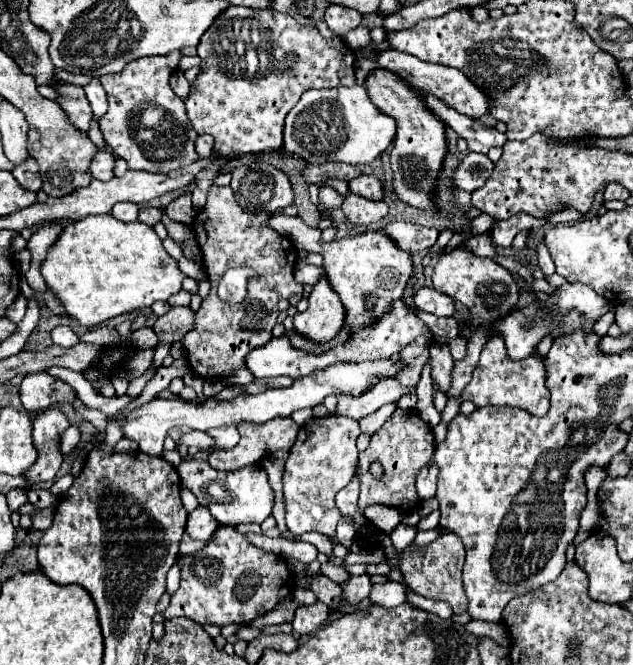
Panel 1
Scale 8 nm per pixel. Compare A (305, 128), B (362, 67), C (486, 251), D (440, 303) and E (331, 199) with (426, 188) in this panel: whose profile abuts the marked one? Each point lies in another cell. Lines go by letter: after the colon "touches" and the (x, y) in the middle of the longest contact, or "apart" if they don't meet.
A: touches (382, 113)
B: touches (393, 74)
C: apart
D: apart
E: apart

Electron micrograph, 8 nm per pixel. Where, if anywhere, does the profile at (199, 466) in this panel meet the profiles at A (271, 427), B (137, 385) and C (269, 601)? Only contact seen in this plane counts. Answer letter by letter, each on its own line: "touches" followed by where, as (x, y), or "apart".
A: touches (231, 469)
B: apart
C: touches (228, 523)

